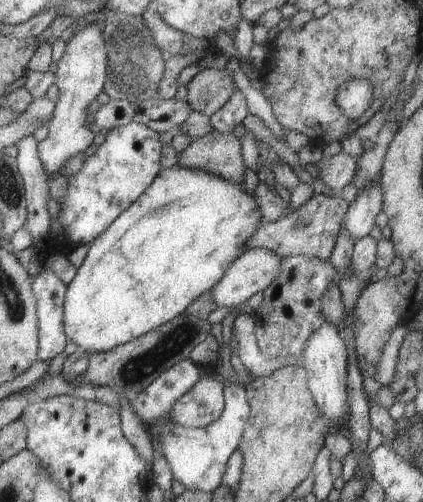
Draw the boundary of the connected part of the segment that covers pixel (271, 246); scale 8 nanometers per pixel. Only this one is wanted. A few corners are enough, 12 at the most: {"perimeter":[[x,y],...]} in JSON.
{"perimeter":[[313,193],[244,249],[326,263],[348,203]]}

